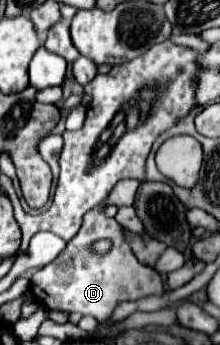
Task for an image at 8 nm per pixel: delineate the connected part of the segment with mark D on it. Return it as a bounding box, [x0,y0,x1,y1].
[30,179,164,321]

